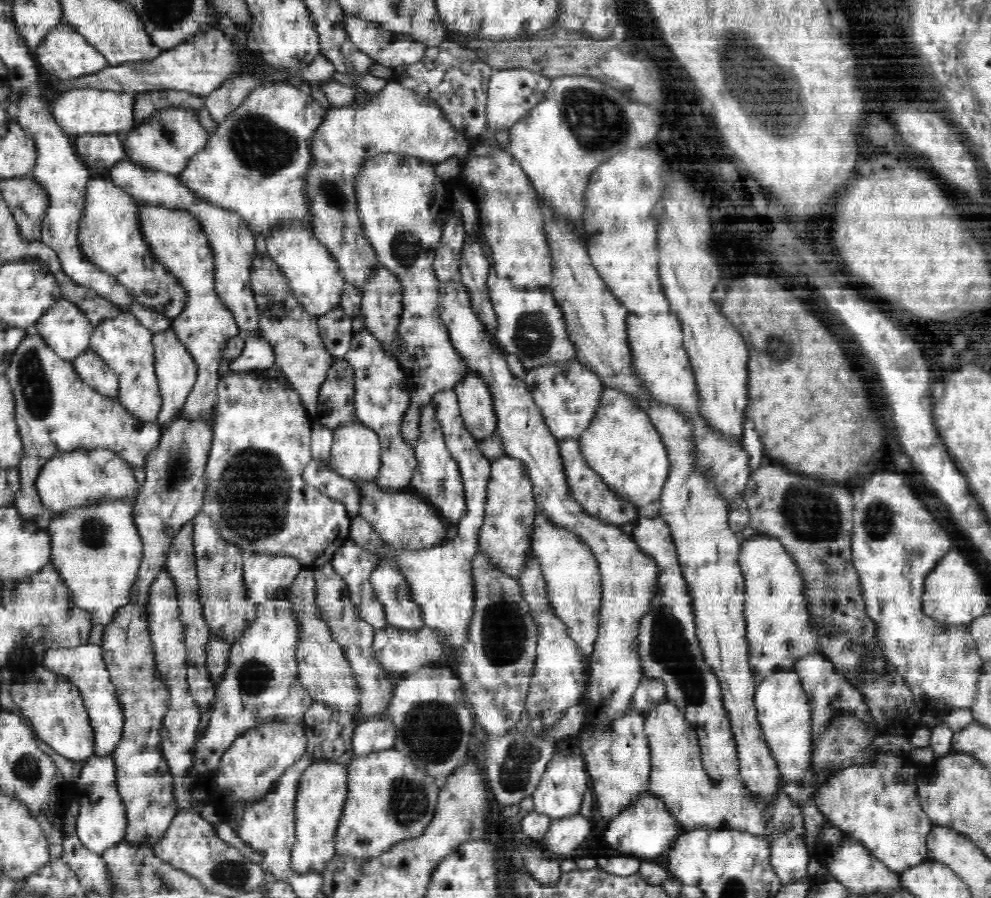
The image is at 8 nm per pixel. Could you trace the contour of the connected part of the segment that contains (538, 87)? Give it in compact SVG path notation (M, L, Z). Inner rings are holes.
M524 68L494 69L488 82L487 119L496 131L502 127L510 128L541 102L542 96L551 85L551 79Z

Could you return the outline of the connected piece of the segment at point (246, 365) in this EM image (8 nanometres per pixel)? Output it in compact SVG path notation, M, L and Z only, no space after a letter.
M246 338L245 346L229 364L233 371L267 369L275 364L275 347L264 338Z

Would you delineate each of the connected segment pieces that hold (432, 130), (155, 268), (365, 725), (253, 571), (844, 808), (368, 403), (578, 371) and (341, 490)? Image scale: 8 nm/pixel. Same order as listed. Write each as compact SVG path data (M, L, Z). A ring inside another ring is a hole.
M392 79L388 81L382 93L372 95L364 105L356 103L355 100L350 106L330 107L326 114L323 124L319 126L318 132L314 136L315 164L311 166L310 176L307 177L307 188L310 190L311 202L314 203L314 229L312 232L327 248L330 255L336 259L345 282L355 286L362 293L362 288L370 280L371 274L379 264L379 258L370 241L366 239L366 233L361 225L353 184L365 159L380 153L386 155L404 153L437 164L452 156L466 156L470 144L449 124L436 103L420 97Z
M104 177L92 178L85 186L85 201L78 219L77 238L81 252L100 270L116 277L145 307L175 319L184 310L186 292L149 252L141 232L138 204L128 193Z
M380 715L363 719L358 722L356 730L352 734L354 757L368 754L369 751L381 751L394 747L396 736L396 727L389 716Z
M245 551L243 581L247 597L257 605L278 598L304 568L294 557Z
M881 751L875 759L866 759L864 763L856 763L844 767L832 774L825 783L816 789L813 798L830 824L848 833L874 858L881 860L890 870L902 874L908 867L924 862L927 856L927 838L934 827L931 818L925 813L924 806L919 800L919 781L916 779L916 768L900 756L886 756Z
M368 329L354 332L345 359L353 368L355 417L376 432L381 445L381 468L375 481L389 491L407 491L418 467L413 446L403 438L403 419L411 406L411 384L407 373Z
M576 359L568 364L548 364L527 369L524 377L534 402L541 408L549 432L556 439L577 439L588 430L604 387L595 372L584 365L580 366Z
M312 460L304 470L303 478L311 484L311 487L319 488L324 495L342 502L347 508L350 518L353 519L359 515L360 498L358 498L357 484L338 475L334 470L328 469L326 463Z

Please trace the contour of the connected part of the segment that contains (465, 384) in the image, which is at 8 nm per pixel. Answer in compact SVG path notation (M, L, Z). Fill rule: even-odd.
M468 374L455 386L459 411L468 433L477 442L496 437L497 418L490 389L477 374Z

